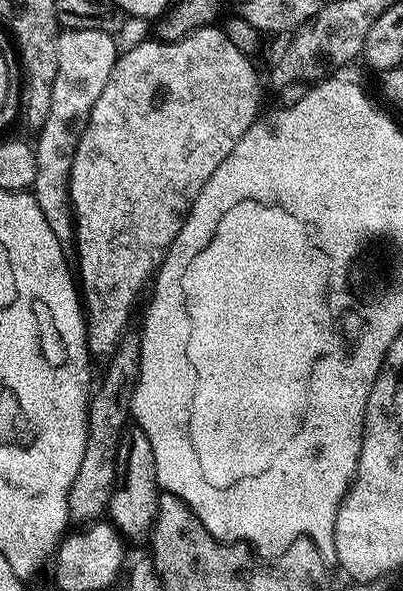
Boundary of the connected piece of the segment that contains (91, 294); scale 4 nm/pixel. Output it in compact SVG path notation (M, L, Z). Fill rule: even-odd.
M206 25L202 29L197 29L194 33L189 33L184 39L179 41L142 41L139 45L134 45L130 50L123 52L118 58L118 62L112 67L112 75L108 75L108 84L104 87L104 92L100 94L100 99L96 99L96 107L92 107L88 123L78 140L76 155L72 159L72 171L70 172L70 208L74 211L74 244L76 246L76 281L80 286L80 300L84 306L84 316L86 319L86 347L91 354L94 353L103 359L110 355L122 344L124 334L127 332L126 324L130 321L130 312L134 309L134 304L138 301L138 296L142 293L142 288L151 284L152 278L157 274L159 265L166 259L166 250L176 239L180 227L186 221L188 211L200 195L204 183L212 179L212 171L232 155L236 143L244 139L244 131L252 127L252 123L258 120L260 110L258 104L262 97L258 94L258 73L254 70L253 60L243 54L239 48L228 39L221 28L214 25Z

